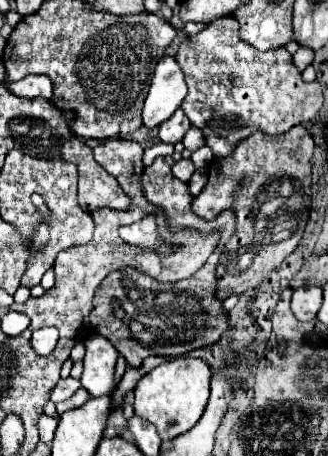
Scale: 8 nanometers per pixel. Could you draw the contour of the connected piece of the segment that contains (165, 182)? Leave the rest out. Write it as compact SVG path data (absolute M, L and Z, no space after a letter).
M162 156L144 169L142 183L150 203L164 207L174 227L194 227L202 234L210 233L212 219L202 219L192 211L194 197L189 194L188 184L172 175L173 164L171 156Z

